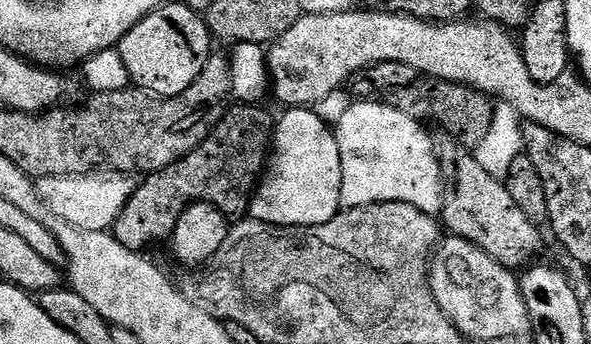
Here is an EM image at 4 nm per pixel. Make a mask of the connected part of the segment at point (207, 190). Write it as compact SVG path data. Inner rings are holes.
M259 104L232 105L223 115L223 119L213 128L211 135L200 146L193 148L193 152L169 164L169 168L161 168L146 175L142 179L143 182L140 181L136 185L125 208L121 208L121 216L117 216L113 227L117 241L125 244L125 248L136 252L146 251L146 246L151 246L154 242L166 243L177 228L181 212L185 212L185 208L189 208L195 202L213 204L213 208L226 214L228 219L242 219L250 211L255 187L261 181L273 141L273 118L270 118L261 107Z

